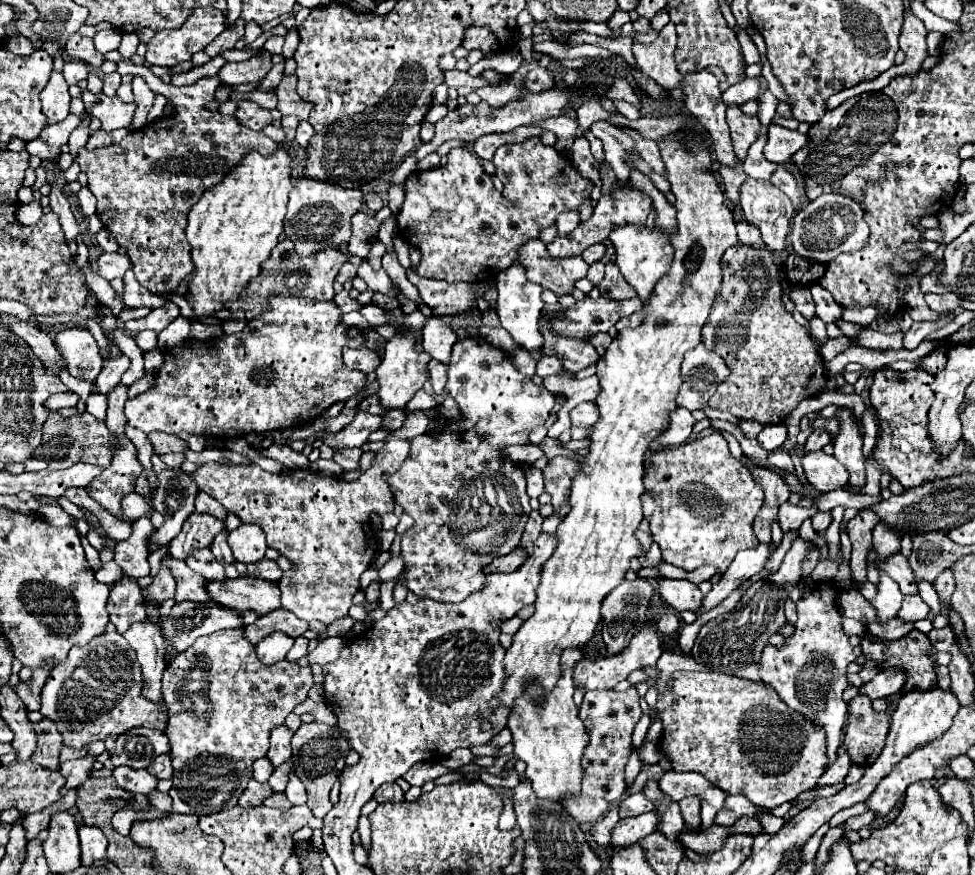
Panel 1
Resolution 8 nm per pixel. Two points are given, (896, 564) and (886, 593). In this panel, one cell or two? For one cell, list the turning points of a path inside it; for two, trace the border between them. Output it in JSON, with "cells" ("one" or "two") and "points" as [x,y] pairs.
{"cells":"two","points":[[879,569],[883,570],[885,573],[888,573],[888,576],[891,579],[894,579],[899,584],[901,593],[904,596]]}

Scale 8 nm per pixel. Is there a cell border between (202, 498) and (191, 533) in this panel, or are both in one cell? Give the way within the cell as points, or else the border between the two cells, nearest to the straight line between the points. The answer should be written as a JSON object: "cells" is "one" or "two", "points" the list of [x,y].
{"cells":"two","points":[[195,511],[198,511],[199,513],[209,513],[209,515],[213,515],[213,517],[216,517],[217,519],[224,521]]}

